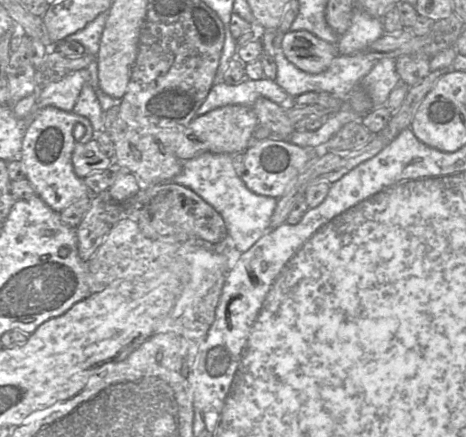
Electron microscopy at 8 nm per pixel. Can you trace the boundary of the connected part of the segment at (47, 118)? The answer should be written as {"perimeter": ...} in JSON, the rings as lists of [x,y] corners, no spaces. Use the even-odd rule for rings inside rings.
{"perimeter":[[[53,106],[42,109],[28,126],[22,139],[20,162],[25,167],[26,179],[33,185],[36,195],[55,212],[60,213],[73,202],[92,194],[83,179],[74,172],[72,153],[76,144],[85,144],[93,137],[93,127],[86,117]],[[76,124],[85,127],[85,134],[80,139],[73,136]]]}

